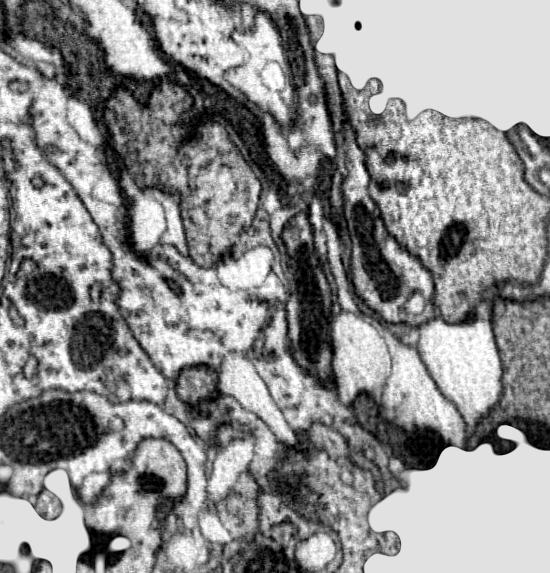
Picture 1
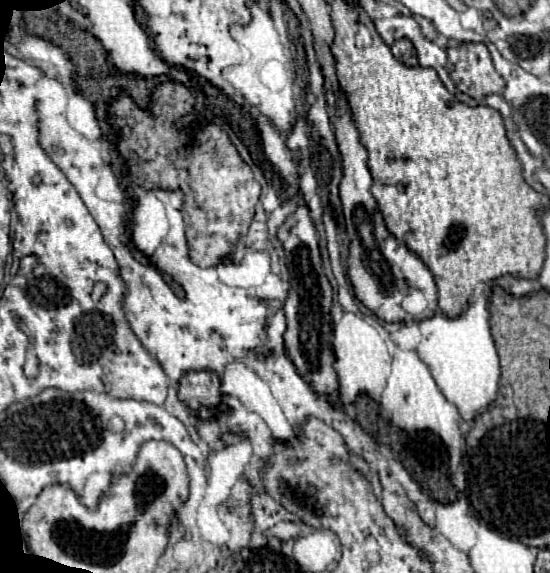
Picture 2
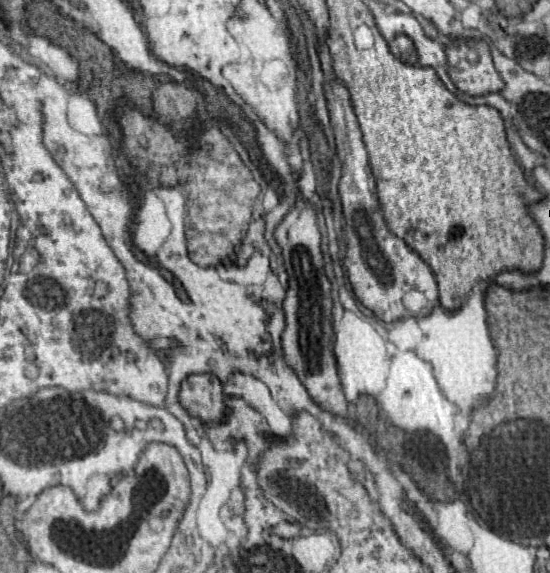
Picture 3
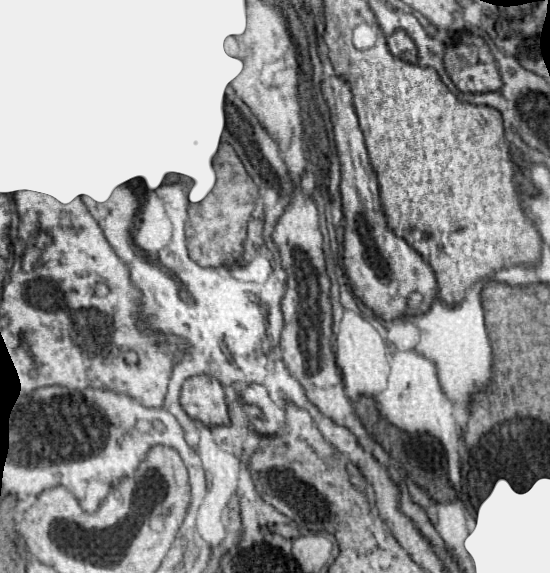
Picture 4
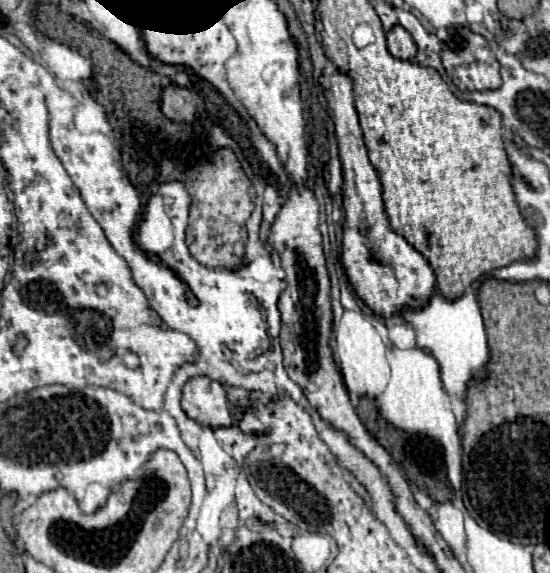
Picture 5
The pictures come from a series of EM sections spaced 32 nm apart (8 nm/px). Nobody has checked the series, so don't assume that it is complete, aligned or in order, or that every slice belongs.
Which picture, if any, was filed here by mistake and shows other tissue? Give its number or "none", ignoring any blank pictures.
none

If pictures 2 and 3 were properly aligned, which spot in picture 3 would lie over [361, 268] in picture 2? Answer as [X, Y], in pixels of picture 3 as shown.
[361, 268]

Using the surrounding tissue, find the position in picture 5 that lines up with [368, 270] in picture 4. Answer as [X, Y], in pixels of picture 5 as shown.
[368, 270]

